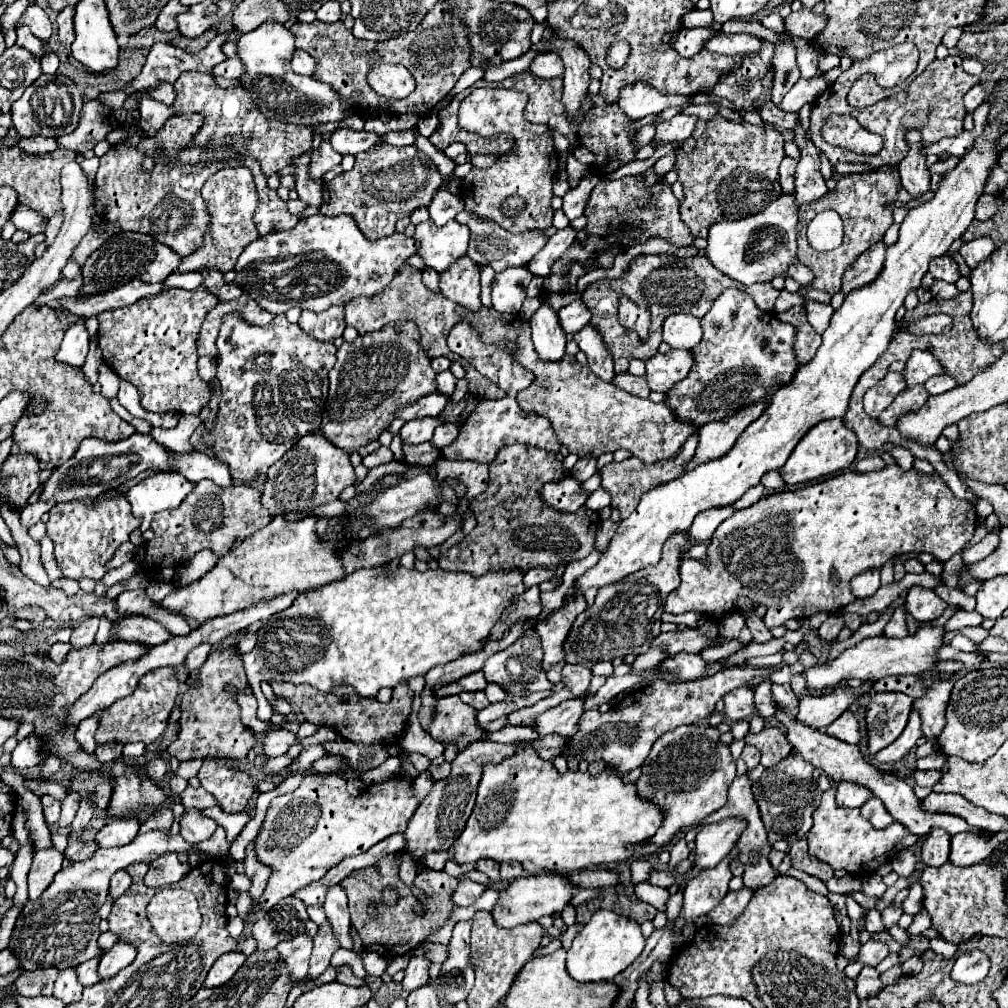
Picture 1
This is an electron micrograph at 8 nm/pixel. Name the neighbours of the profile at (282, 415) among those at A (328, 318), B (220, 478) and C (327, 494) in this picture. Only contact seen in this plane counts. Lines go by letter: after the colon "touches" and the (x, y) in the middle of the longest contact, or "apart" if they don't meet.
A: touches (312, 334)
B: touches (226, 465)
C: touches (285, 453)

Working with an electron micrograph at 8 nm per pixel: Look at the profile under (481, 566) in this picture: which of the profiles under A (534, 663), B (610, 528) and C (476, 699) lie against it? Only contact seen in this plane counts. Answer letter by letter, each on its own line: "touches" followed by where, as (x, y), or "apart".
A: apart
B: touches (595, 536)
C: apart

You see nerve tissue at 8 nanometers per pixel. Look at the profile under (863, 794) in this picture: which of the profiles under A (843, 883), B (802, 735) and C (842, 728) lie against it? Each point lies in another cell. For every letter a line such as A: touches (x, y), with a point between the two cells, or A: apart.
A: apart
B: touches (858, 783)
C: apart

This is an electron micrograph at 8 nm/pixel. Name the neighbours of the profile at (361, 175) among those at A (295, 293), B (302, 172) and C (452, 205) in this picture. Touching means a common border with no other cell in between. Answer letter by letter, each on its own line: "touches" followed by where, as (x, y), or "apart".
A: touches (356, 225)
B: touches (322, 195)
C: touches (434, 195)

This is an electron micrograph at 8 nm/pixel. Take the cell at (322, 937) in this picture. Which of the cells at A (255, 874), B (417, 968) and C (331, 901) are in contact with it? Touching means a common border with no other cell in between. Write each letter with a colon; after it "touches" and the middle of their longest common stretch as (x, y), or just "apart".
A: apart
B: apart
C: touches (334, 932)

